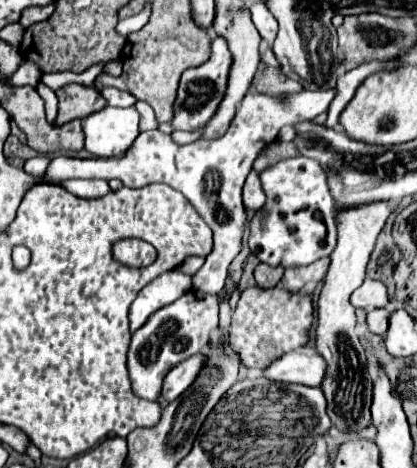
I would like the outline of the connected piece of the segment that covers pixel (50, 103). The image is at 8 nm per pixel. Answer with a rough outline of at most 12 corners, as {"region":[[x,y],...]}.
{"region":[[42,82],[36,89],[45,102],[47,121],[54,125],[57,96]]}

